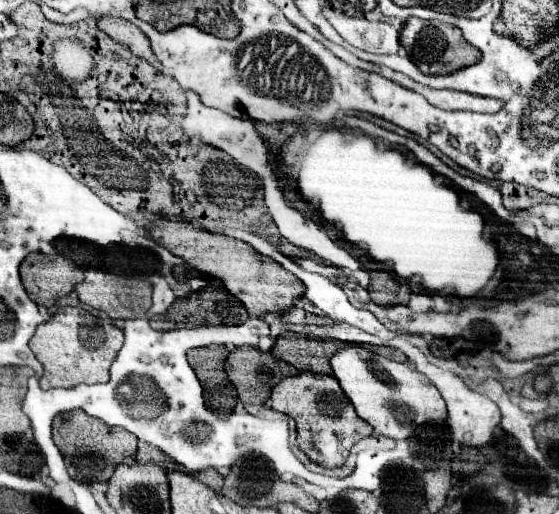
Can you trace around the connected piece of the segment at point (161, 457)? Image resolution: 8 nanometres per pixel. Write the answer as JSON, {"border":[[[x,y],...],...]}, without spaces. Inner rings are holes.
{"border":[[[140,443],[138,445],[136,461],[140,461],[140,463],[156,463],[156,465],[166,469],[166,455],[158,447],[148,445],[148,443]]]}

